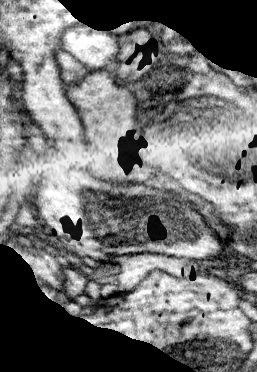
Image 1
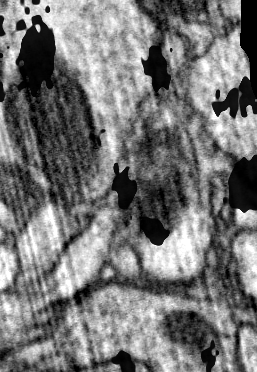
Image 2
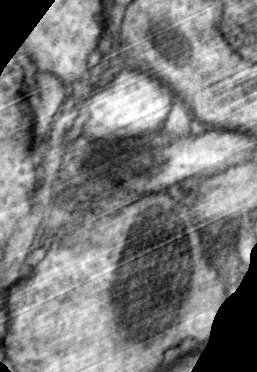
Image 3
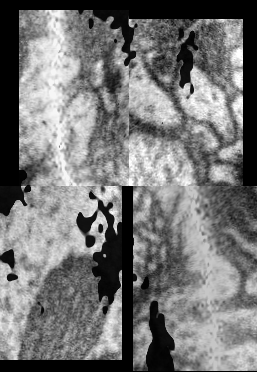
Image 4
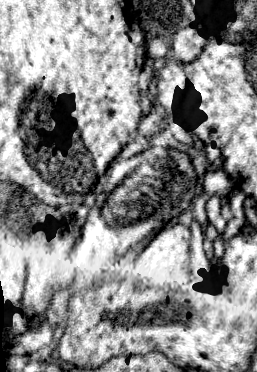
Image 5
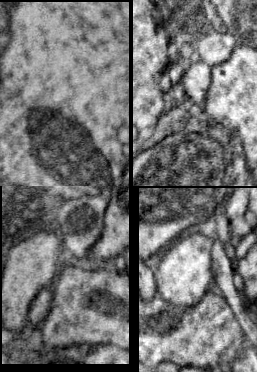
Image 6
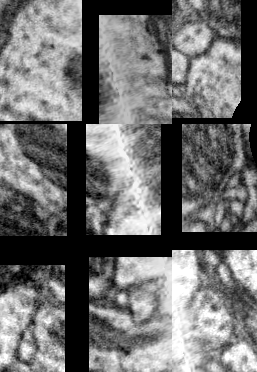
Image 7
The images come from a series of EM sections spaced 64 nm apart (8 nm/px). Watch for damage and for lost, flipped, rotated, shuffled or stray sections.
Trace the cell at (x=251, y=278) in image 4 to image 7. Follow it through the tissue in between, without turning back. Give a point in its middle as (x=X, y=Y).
(x=142, y=304)

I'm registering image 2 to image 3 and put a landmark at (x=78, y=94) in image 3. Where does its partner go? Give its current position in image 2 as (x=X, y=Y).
(x=224, y=229)

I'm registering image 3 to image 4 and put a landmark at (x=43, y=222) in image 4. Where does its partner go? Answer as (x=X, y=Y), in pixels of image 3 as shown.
(x=81, y=335)

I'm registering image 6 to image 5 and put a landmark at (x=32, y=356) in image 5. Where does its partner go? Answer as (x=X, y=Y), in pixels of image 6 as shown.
(x=9, y=347)

